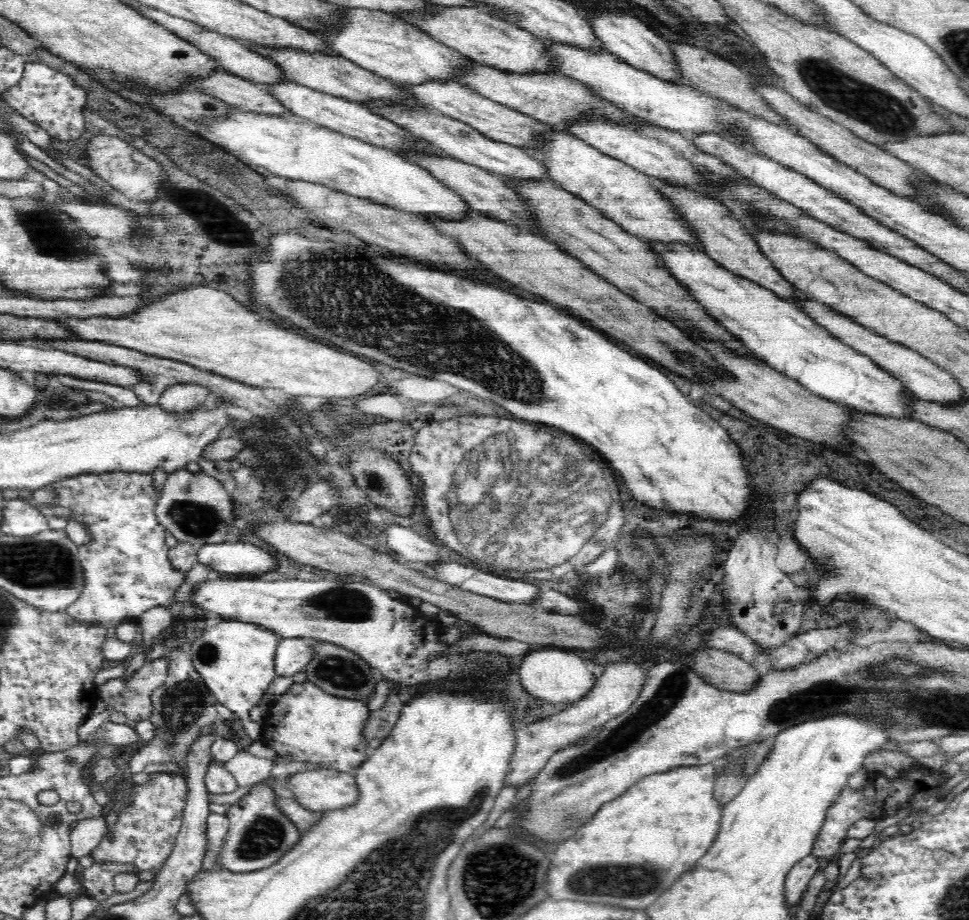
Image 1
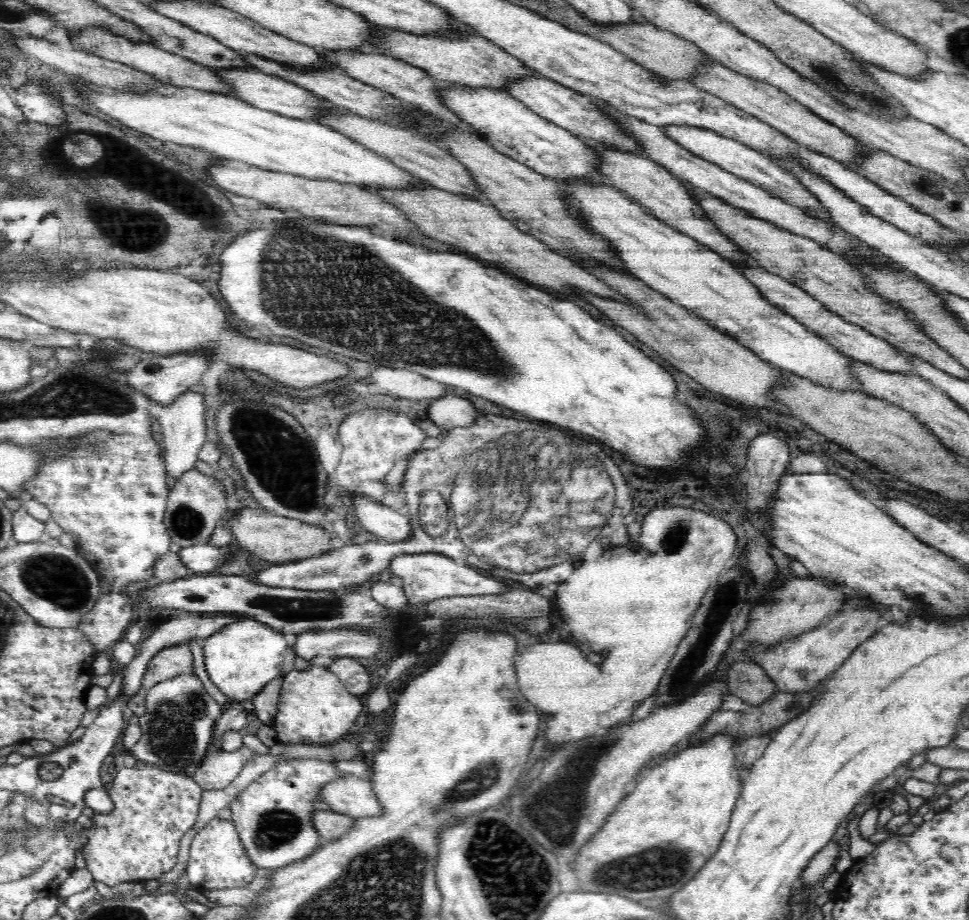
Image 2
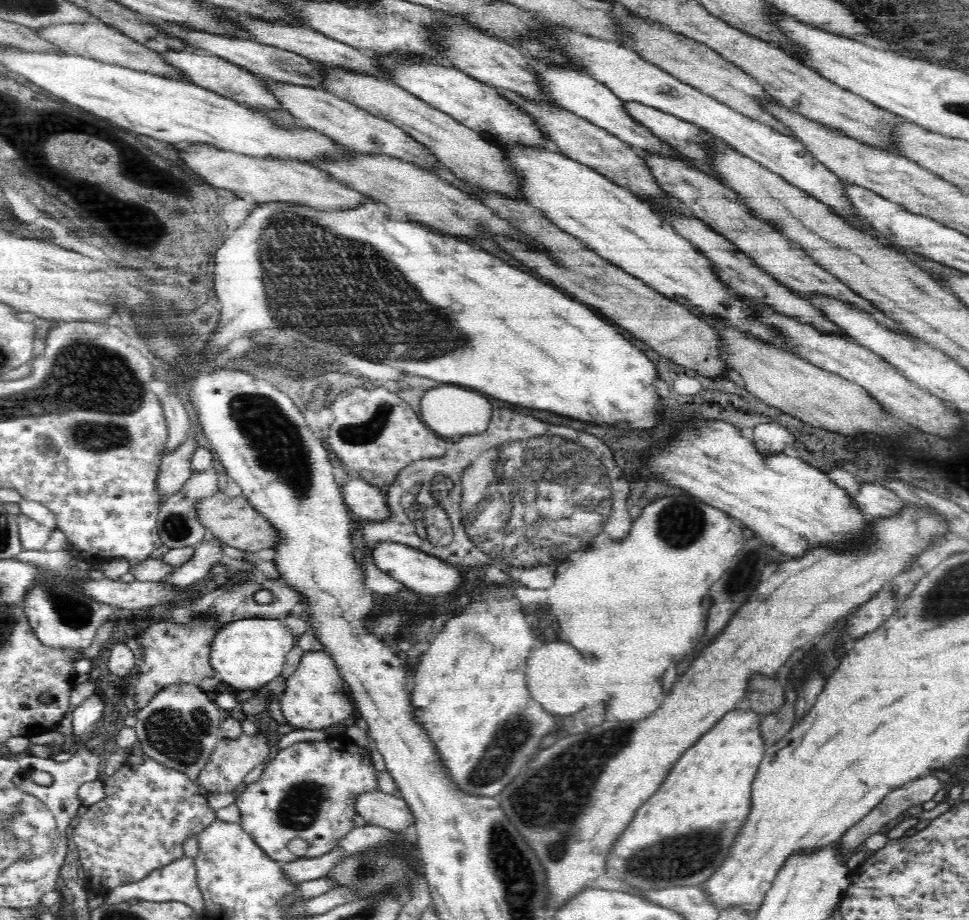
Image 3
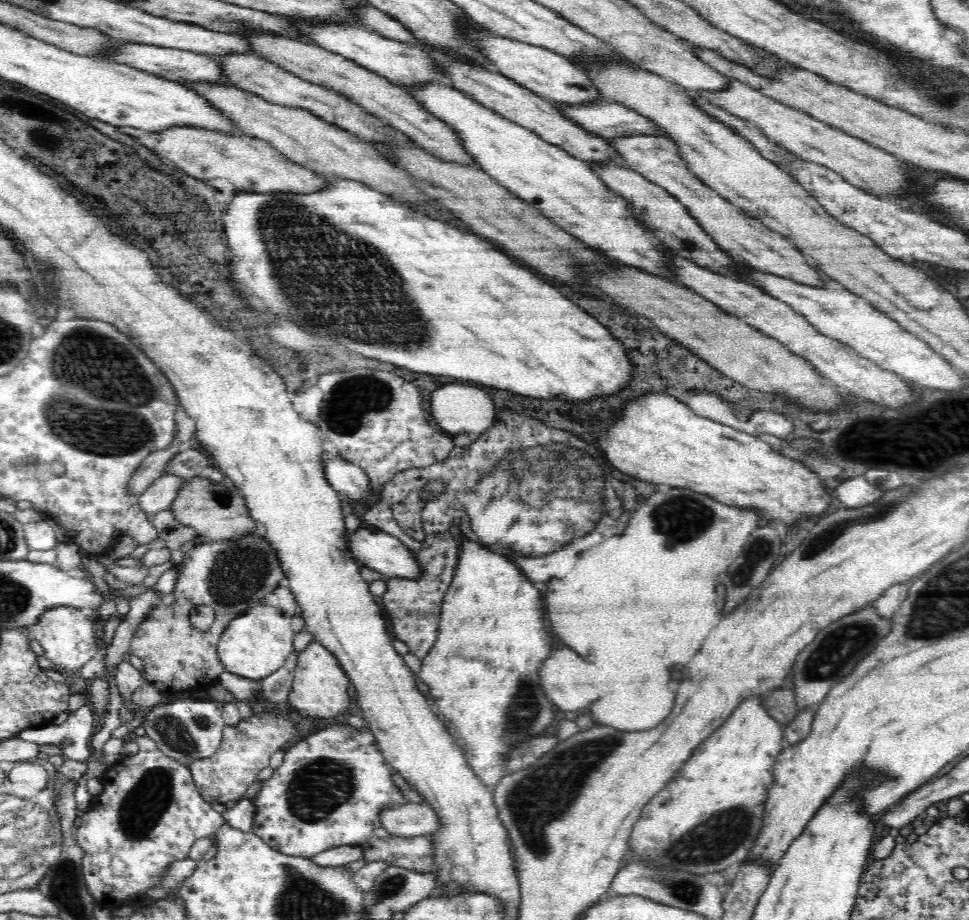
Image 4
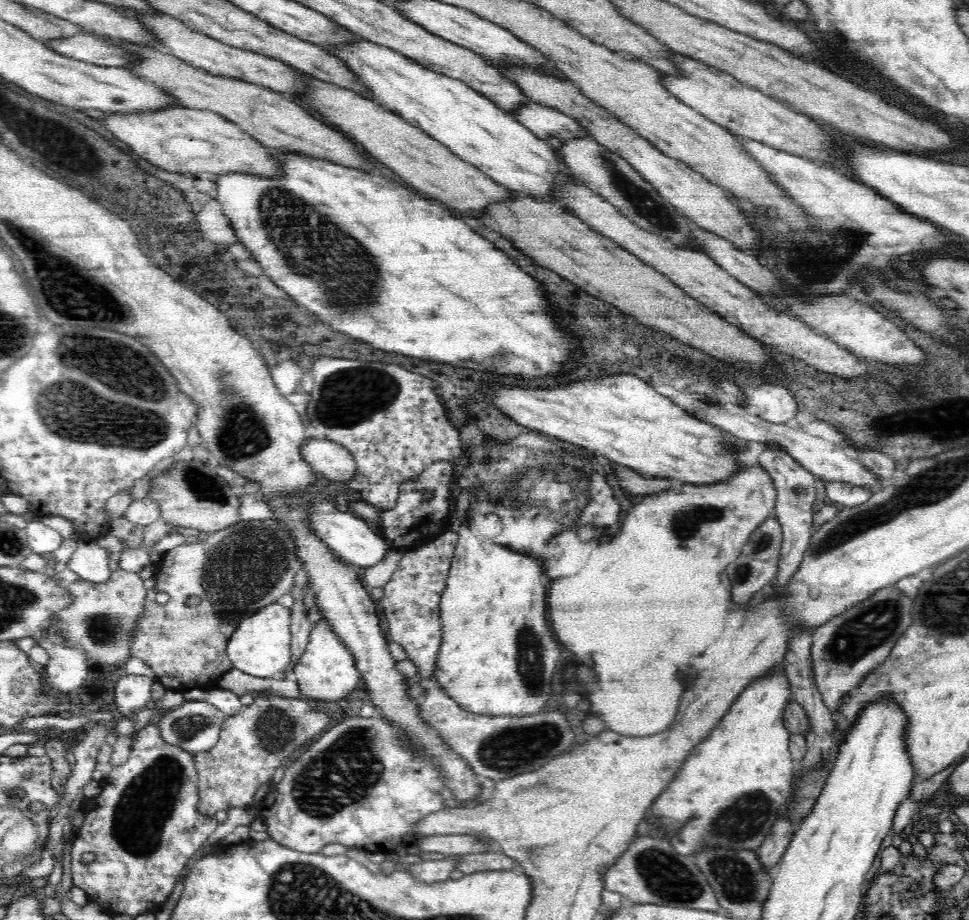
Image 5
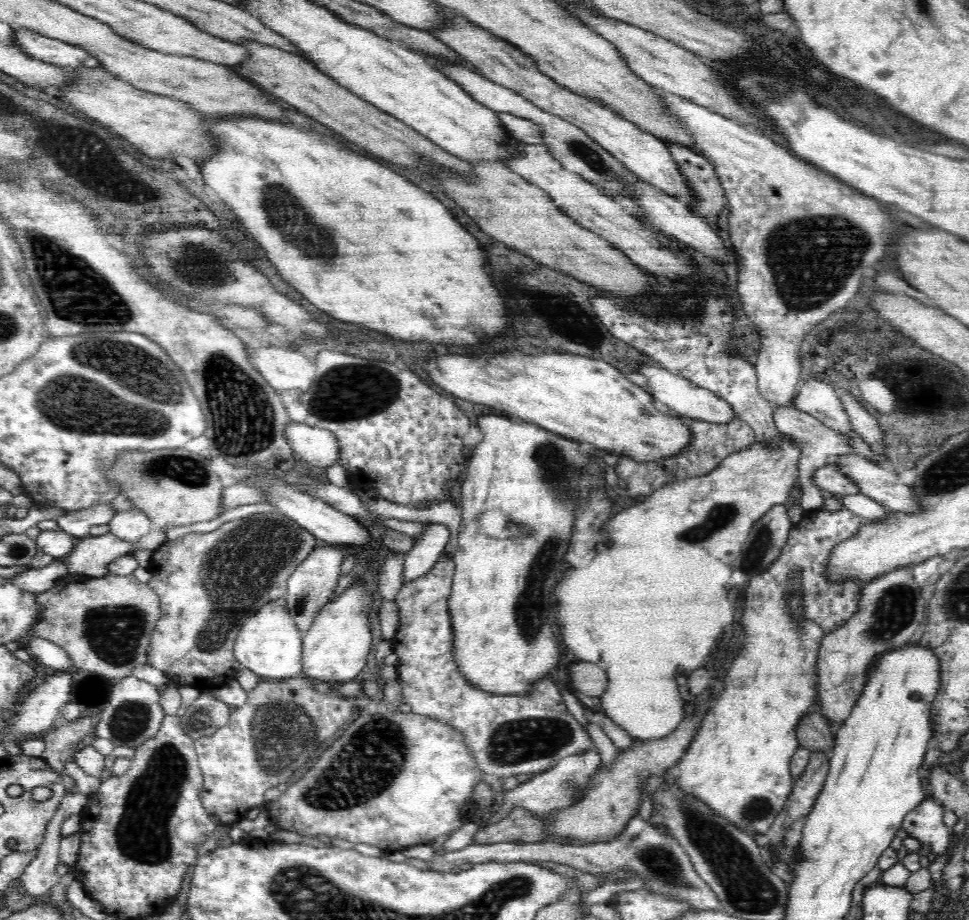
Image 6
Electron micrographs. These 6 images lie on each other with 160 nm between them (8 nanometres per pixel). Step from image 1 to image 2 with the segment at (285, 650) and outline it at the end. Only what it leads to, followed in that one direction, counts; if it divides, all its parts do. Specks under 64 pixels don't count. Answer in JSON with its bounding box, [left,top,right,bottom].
[291,629,378,662]

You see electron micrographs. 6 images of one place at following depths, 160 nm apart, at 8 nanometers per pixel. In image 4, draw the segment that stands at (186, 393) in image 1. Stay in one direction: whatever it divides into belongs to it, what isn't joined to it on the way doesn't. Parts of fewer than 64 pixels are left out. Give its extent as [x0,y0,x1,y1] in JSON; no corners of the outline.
[138,475,186,518]

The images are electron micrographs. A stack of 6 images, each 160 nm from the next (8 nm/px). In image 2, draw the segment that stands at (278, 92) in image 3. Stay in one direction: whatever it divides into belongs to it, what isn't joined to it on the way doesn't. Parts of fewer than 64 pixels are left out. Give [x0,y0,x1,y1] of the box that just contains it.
[317,107,485,201]

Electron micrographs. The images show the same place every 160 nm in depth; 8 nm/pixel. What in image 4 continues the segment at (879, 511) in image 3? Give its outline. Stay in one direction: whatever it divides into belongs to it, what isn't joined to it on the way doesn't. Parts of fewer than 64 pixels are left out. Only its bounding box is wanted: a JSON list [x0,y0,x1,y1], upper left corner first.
[836,476,884,508]

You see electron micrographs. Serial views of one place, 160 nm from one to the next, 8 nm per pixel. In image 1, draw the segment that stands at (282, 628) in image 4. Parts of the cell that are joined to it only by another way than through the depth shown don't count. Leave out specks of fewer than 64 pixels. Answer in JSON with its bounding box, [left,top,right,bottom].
[189,619,278,741]

